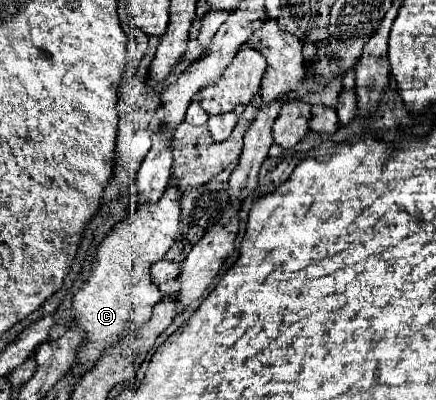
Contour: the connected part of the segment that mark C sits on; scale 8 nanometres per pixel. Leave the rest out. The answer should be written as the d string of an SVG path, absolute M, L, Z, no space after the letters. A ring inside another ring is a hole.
M168 181L166 191L164 191L164 195L160 197L158 203L140 205L136 215L128 217L124 223L114 227L110 231L110 235L102 241L102 245L96 253L94 269L88 275L86 283L80 287L80 291L74 295L74 305L72 305L72 311L74 311L72 327L82 327L82 331L86 331L86 345L80 347L78 357L76 357L76 365L82 365L84 373L94 367L94 361L100 359L104 349L112 347L120 339L120 335L130 334L138 327L142 327L146 323L146 319L150 319L152 307L162 299L158 285L150 277L150 267L152 267L152 263L164 259L166 251L176 241L178 223L180 223L180 215L182 215L182 203L180 201L182 201L182 193L178 191L178 185Z

